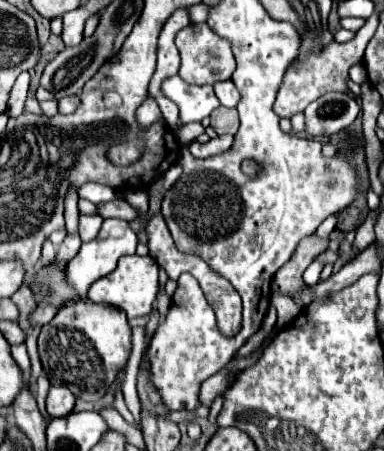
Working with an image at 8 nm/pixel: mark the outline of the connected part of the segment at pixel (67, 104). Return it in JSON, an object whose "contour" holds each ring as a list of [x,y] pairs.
{"contour":[[[74,95],[74,97],[64,97],[58,101],[58,113],[66,115],[66,113],[72,113],[76,111],[76,107],[80,105],[80,99]]]}

